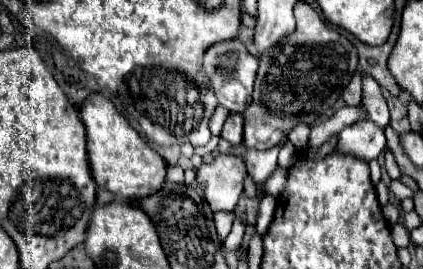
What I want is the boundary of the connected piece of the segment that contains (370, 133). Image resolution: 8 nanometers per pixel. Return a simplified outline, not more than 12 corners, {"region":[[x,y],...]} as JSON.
{"region":[[371,120],[343,128],[337,150],[367,162],[385,148],[385,132]]}

